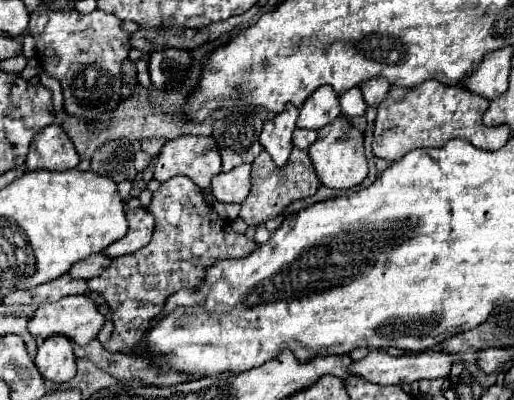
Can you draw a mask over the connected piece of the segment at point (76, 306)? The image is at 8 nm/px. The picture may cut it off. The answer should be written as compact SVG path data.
M72 295L72 297L62 297L56 303L40 305L28 321L28 333L38 343L48 339L50 335L62 335L62 337L68 337L76 345L88 345L88 341L96 339L102 325L104 325L104 315L98 311L92 299L88 299L86 295Z

